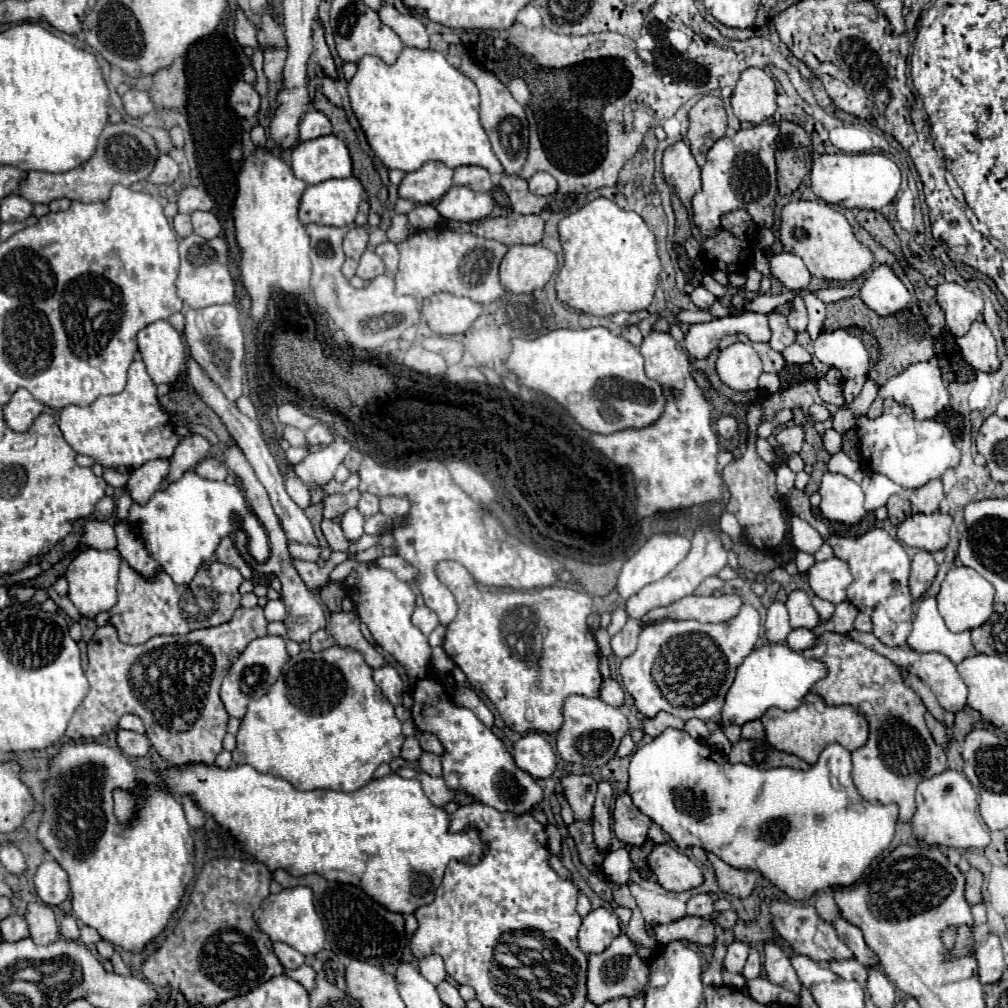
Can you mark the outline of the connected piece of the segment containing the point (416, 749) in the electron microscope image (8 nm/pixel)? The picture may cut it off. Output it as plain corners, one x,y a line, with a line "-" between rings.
408,736
408,738
404,740
404,746
402,746
402,750
400,750
400,756
402,756
404,760
408,760
408,762
414,762
414,760
420,758
420,754
422,754
422,748
420,748
418,740
416,740
414,736

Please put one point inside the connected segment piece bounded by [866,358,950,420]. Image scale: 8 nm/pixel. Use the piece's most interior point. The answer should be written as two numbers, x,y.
920,387

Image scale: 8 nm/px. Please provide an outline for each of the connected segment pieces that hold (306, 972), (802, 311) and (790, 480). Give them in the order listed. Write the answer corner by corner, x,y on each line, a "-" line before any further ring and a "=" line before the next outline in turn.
302,964
300,968
294,968
294,970
284,970
286,976
290,976
292,980
300,982
306,990
312,990
312,984
314,984
314,968
310,968
308,964
=
794,296
794,298
790,300
790,304
792,304
792,310
790,310
790,314
788,314
788,324
790,324
790,328
792,328
794,332
806,330
808,316
806,316
806,304
804,304
804,300
802,300
800,296
=
786,464
776,470
776,486
782,496
794,488
794,472

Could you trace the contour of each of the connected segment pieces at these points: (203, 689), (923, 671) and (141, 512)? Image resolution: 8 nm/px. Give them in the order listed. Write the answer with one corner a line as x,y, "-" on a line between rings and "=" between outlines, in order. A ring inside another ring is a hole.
260,606
256,608
238,608
230,622
220,624
216,628
194,630
184,636
154,636
144,644
130,646
118,640
116,628
106,624
96,630
92,640
88,642
88,670
86,676
90,680
90,692
74,712
74,718
68,724
66,736
72,740
88,740
98,738
100,734
108,734
116,730
118,720
124,712
136,714
142,718
146,726
146,734
152,746
168,764
186,764
186,762
204,762
212,764
222,750
222,740
226,734
228,712
218,696
222,678
234,664
234,660
246,650
246,646
266,634
266,618
=
852,630
852,632
848,632
846,636
852,638
852,640
856,640
856,642
860,642
860,644
864,644
864,646
870,648
870,650
882,654
884,658
890,658
894,664
908,668
912,674
920,676
920,678
930,686
930,690
934,692
938,704
940,704
944,710
948,710
948,712
958,712
960,708
966,706
968,688
966,688
966,684
962,682
960,674
956,672
956,666
950,662
948,656
938,654
938,652
916,652
916,650
910,650
910,648
888,648
888,646
880,644
880,640
876,640
876,636
872,636
872,634
868,634
868,632
858,632
858,630
=
188,470
166,490
160,490
152,500
148,500
148,504
132,504
126,520
140,524
140,532
144,532
144,540
148,540
148,550
152,556
156,556
160,568
168,572
172,580
176,580
176,584
192,582
196,568
214,556
220,538
230,536
238,527
245,532
262,527
250,512
244,494
236,484
230,486
226,482
204,480
194,470
-
234,518
238,518
238,526

